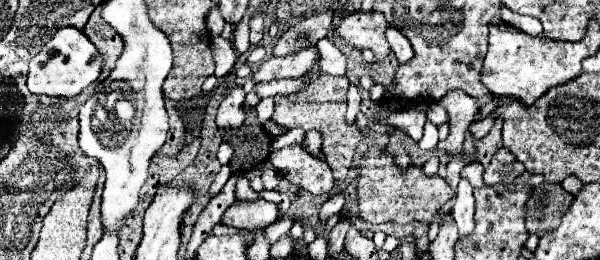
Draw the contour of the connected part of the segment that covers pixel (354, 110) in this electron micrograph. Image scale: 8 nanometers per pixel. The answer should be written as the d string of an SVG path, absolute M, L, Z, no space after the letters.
M350 84L347 94L347 112L345 118L348 124L353 124L355 122L356 116L360 111L361 96L359 90L356 86Z

